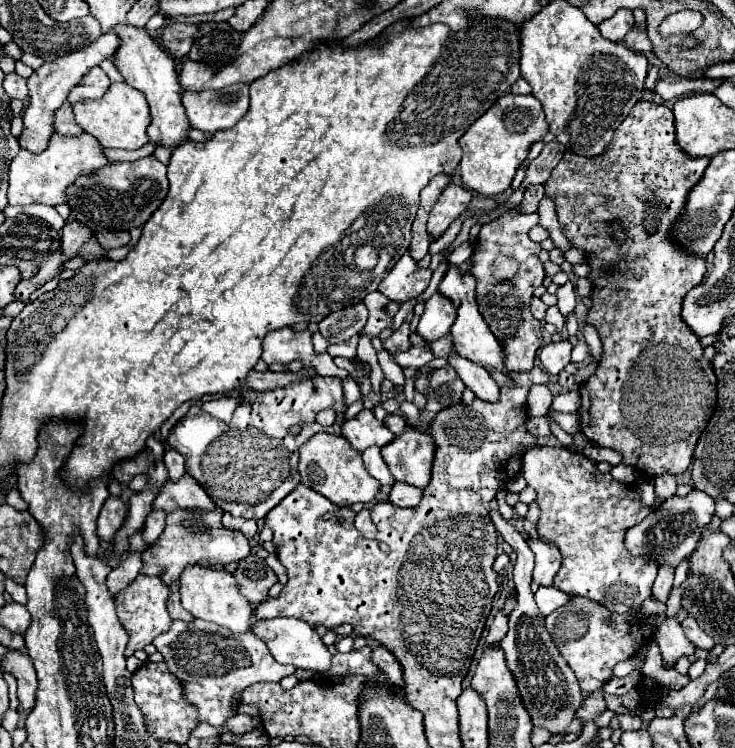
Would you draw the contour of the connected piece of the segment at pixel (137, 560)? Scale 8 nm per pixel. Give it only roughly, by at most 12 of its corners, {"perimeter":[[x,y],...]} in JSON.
{"perimeter":[[130,552],[127,559],[109,573],[109,592],[117,595],[137,577],[142,560]]}

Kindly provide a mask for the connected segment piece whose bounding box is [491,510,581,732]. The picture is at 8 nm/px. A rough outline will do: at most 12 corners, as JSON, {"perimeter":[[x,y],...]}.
{"perimeter":[[491,512],[517,554],[517,606],[501,640],[533,726],[561,732],[581,704],[531,584],[533,552]]}

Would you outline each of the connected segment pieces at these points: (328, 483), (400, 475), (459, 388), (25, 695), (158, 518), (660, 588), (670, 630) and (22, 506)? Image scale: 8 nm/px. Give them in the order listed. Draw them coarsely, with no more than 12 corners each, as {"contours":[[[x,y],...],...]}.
{"contours":[[[343,436],[301,446],[301,484],[337,506],[375,500],[381,484]],[[405,428],[381,448],[395,480],[425,488],[435,444]],[[449,364],[429,380],[425,410],[459,404],[465,384]],[[7,650],[3,672],[17,678],[17,712],[35,704],[37,676],[25,652]],[[153,510],[143,528],[147,546],[165,528],[165,512]],[[659,566],[659,576],[653,584],[653,596],[667,602],[673,588],[675,568]],[[665,618],[655,632],[663,662],[675,664],[695,646],[677,618]],[[17,489],[8,492],[6,502],[19,511],[26,510],[28,503]]]}

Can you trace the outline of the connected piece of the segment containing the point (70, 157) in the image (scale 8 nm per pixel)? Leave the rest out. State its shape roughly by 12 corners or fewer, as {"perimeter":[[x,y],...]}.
{"perimeter":[[53,134],[9,166],[9,204],[67,202],[81,174],[109,164],[97,138]]}

